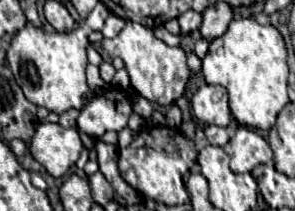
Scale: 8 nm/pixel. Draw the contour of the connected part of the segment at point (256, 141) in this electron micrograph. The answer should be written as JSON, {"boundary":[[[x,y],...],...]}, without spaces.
{"boundary":[[[247,126],[237,128],[225,150],[231,156],[233,172],[251,172],[257,164],[267,164],[273,160],[273,152],[265,138]]]}

